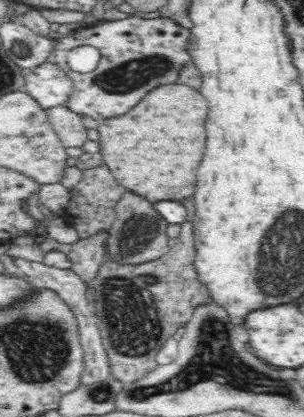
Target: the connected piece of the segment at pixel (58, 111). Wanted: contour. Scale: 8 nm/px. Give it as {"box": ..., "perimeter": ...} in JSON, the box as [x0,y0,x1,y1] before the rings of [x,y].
{"box":[45,105,87,148],"perimeter":[[[67,105],[50,107],[45,112],[58,140],[65,148],[81,147],[86,141],[87,128],[80,115],[72,111]]]}

